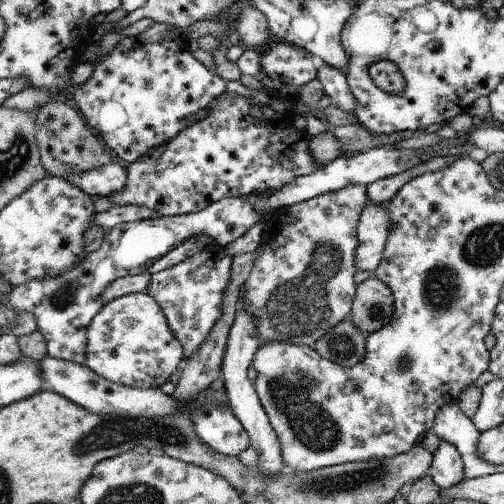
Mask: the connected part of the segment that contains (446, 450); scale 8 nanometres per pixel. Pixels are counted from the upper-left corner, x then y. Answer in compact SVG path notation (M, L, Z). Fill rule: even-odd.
M440 441L428 474L442 489L458 484L465 478L462 455L448 441Z

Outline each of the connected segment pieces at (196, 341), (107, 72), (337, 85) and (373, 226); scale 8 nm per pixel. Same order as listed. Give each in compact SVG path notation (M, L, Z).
M212 242L176 266L150 277L145 292L162 308L170 330L182 345L184 361L202 346L222 314L223 298L231 281L232 261L225 247Z
M155 22L146 32L122 38L76 91L73 98L76 108L80 109L87 124L98 130L107 148L121 160L133 163L139 156L155 153L158 145L192 124L188 122L191 114L206 109L210 100L226 91L226 81L194 58L189 43L184 29Z
M324 63L317 69L317 79L334 104L346 112L355 114L356 101L350 92L344 70Z
M368 201L357 226L358 246L354 253L357 270L374 274L383 255L389 228L390 217L385 206Z

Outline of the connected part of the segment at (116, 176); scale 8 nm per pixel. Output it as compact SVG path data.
M111 162L84 174L73 175L68 180L90 196L108 197L126 186L127 169L120 163Z

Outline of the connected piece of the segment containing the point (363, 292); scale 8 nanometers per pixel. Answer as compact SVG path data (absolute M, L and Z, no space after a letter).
M377 276L357 285L349 318L364 334L380 330L393 312L393 292Z

